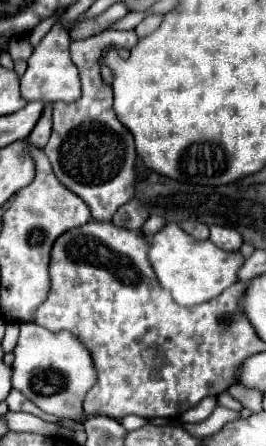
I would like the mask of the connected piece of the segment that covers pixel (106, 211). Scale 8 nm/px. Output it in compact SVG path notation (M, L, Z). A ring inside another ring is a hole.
M111 29L101 31L99 35L93 35L87 39L71 41L71 59L79 69L83 97L75 103L63 103L63 101L53 103L53 133L43 151L49 157L55 177L87 203L87 207L91 209L93 221L111 221L115 211L133 197L133 185L135 185L133 165L135 165L135 157L137 157L135 145L133 145L133 135L119 123L119 119L113 111L113 91L109 85L103 83L101 73L99 73L99 63L107 49L111 49L111 47L131 49L137 41L139 41L139 37L135 35L135 31L111 31Z

